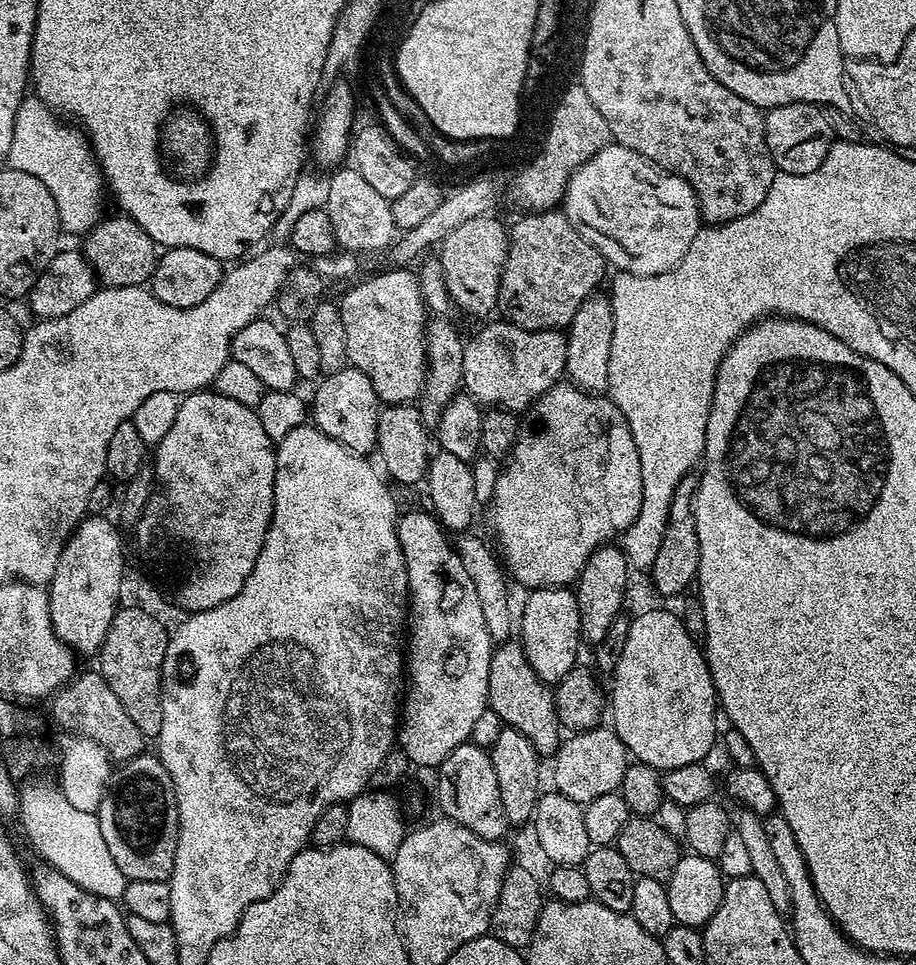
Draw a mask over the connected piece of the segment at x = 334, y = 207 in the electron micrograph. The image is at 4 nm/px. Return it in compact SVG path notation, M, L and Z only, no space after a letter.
M340 166L328 176L330 182L330 198L327 202L330 222L334 226L334 238L343 251L353 254L364 252L380 252L389 247L397 239L398 229L392 213L392 202L382 198L362 174L354 166Z

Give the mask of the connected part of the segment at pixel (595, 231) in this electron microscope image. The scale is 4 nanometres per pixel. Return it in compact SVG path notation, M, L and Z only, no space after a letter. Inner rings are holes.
M609 142L598 154L594 154L568 180L562 201L564 217L604 256L613 269L638 274L639 276L653 276L668 272L690 250L690 242L699 234L702 221L700 207L691 186L672 172L665 172L657 168L642 154L630 150L626 146Z

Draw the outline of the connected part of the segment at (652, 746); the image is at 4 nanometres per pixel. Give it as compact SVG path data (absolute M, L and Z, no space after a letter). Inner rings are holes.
M657 606L641 616L631 617L626 646L622 646L622 658L618 658L618 666L611 673L610 680L610 724L628 749L629 757L661 770L699 764L709 759L708 751L718 744L718 701L716 687L708 669L708 657L697 637L691 636L686 626L682 626L682 622L678 622L678 618L674 618L674 614L670 614L667 608Z

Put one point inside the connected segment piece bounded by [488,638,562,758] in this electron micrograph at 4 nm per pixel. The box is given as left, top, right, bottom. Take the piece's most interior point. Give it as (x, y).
(523, 701)

